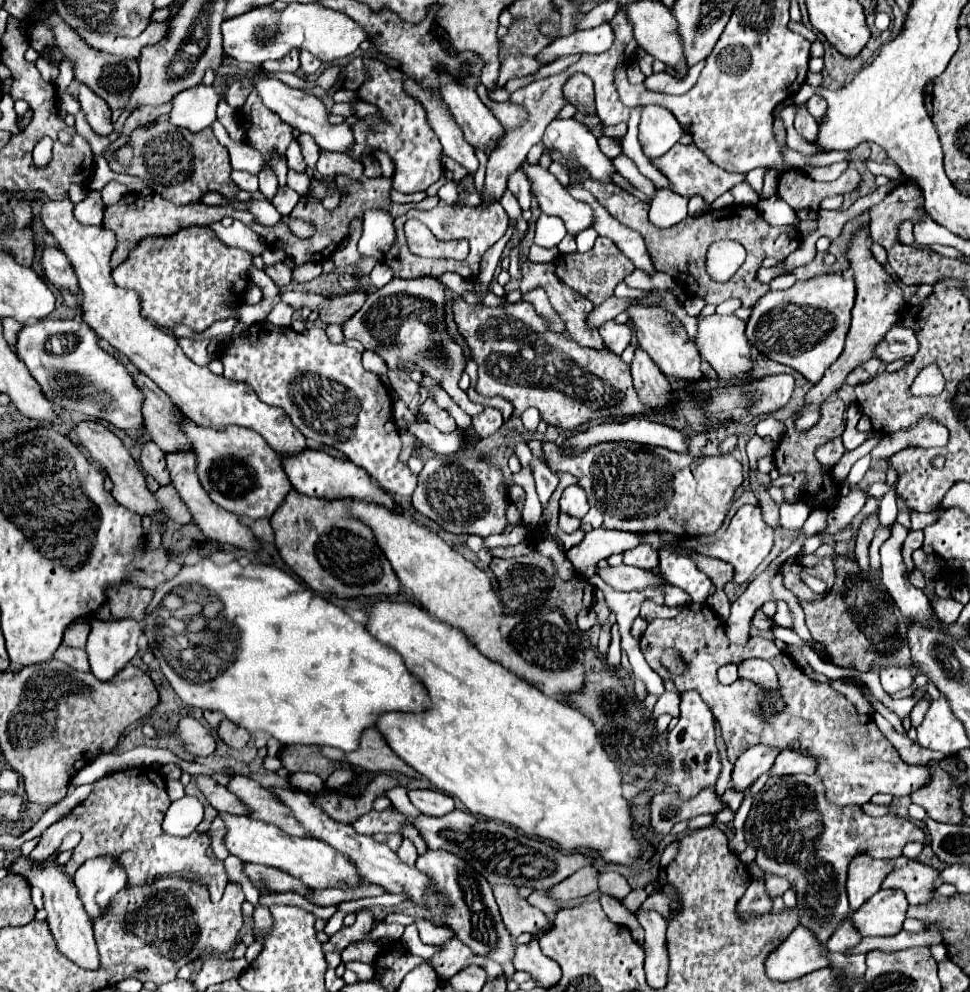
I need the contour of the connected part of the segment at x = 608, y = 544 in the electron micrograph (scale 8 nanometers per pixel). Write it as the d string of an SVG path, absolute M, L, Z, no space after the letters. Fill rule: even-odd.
M593 529L585 535L581 545L571 547L565 555L587 577L595 577L597 563L601 559L607 559L615 553L625 553L629 549L635 549L641 543L647 543L657 551L663 549L663 541L659 533L629 533L629 531Z

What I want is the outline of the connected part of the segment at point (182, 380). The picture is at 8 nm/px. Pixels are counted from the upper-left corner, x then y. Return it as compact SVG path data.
M69 197L65 199L43 199L41 203L41 221L45 225L45 229L55 237L55 241L59 243L59 249L67 255L73 271L77 273L79 279L79 289L81 289L81 307L83 307L83 321L97 331L99 337L107 339L115 349L123 351L131 363L135 367L139 367L141 373L145 373L149 379L153 379L163 391L167 391L167 395L171 397L171 401L183 411L185 417L189 417L195 423L203 423L203 425L211 425L211 427L225 427L225 425L239 425L239 427L247 427L257 431L275 451L283 453L299 453L307 447L303 433L291 423L289 415L281 409L281 407L271 407L265 405L253 391L251 387L247 387L245 383L237 383L231 379L225 379L223 375L215 375L209 371L209 367L201 367L195 365L187 355L183 355L183 349L177 345L177 339L163 331L161 327L145 321L139 315L139 295L135 295L135 291L127 291L121 289L113 283L111 279L111 265L109 265L109 257L111 251L115 249L117 241L115 241L115 233L111 229L95 229L95 227L85 227L81 225L75 217L73 217L73 203Z

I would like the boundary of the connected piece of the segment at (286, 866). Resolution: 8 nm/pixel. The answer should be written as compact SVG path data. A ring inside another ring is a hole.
M221 813L219 817L225 821L223 843L229 849L229 853L239 857L241 861L279 867L281 871L287 871L289 875L299 877L307 887L333 887L333 885L349 887L349 885L361 883L361 879L359 879L355 867L351 867L349 859L343 859L343 855L339 855L325 843L307 839L307 837L291 837L291 835L287 835L263 821L255 821L247 815Z

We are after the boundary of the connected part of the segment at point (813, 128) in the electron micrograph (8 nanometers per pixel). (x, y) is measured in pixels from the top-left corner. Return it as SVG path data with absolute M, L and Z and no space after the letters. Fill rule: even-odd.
M805 105L799 107L799 113L795 117L795 129L797 133L807 141L807 143L815 143L817 135L819 135L819 123L815 119L811 119L811 115L807 115Z

